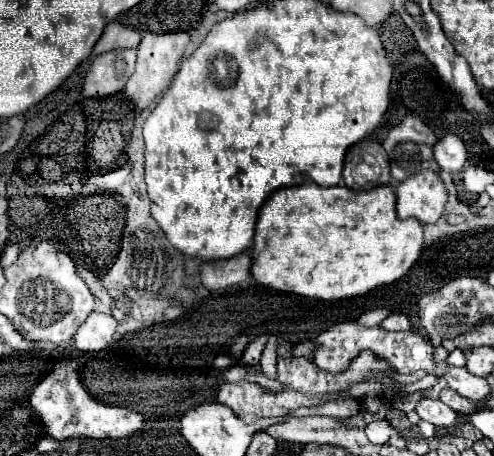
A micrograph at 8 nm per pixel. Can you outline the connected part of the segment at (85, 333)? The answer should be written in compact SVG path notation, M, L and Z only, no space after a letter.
M91 312L75 334L75 346L81 352L99 352L113 340L115 328L117 320L113 316Z

